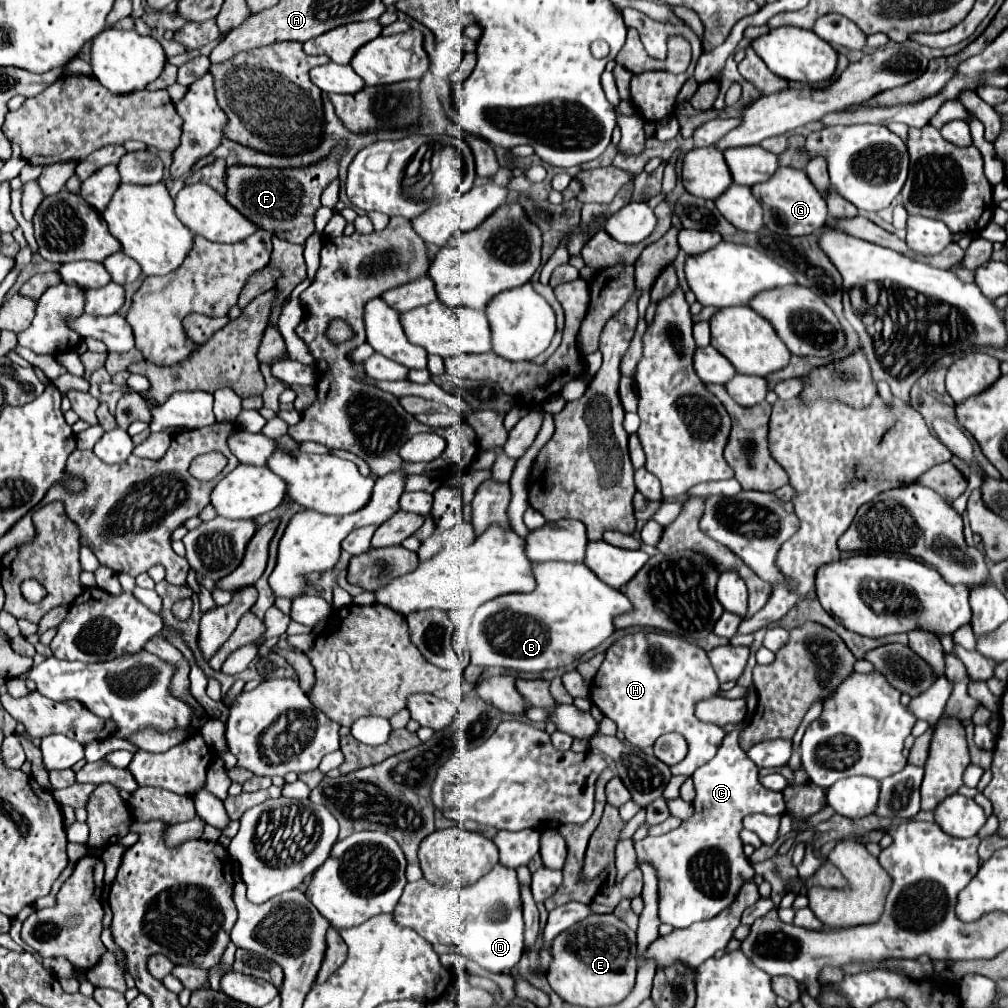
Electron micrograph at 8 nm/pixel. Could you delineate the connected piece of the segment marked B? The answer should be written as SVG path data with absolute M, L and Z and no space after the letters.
M543 561L543 563L533 563L531 569L537 581L531 593L511 593L511 595L495 597L483 603L473 615L467 633L467 645L469 645L473 665L497 665L505 669L531 671L531 673L567 667L579 657L583 657L587 651L601 645L615 631L613 617L633 609L631 601L619 589L605 585L583 563Z

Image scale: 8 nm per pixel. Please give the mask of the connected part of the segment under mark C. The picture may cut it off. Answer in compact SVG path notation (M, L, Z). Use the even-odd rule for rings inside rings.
M731 731L717 755L693 773L695 799L693 815L687 825L659 835L635 841L637 865L649 863L657 873L659 893L659 919L673 927L689 927L697 921L711 919L727 909L739 887L753 879L755 871L745 861L743 841L739 837L743 829L743 817L753 813L783 815L785 801L781 793L769 791L759 783L759 769L753 761L747 761L745 751L737 743L739 731Z

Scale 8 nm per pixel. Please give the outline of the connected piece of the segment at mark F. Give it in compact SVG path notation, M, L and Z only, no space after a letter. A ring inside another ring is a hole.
M337 145L333 153L301 169L255 169L247 165L233 165L227 169L225 199L251 223L257 223L265 231L273 231L289 243L303 245L305 239L315 231L313 215L321 207L319 197L323 189L337 179L343 151L345 145Z

